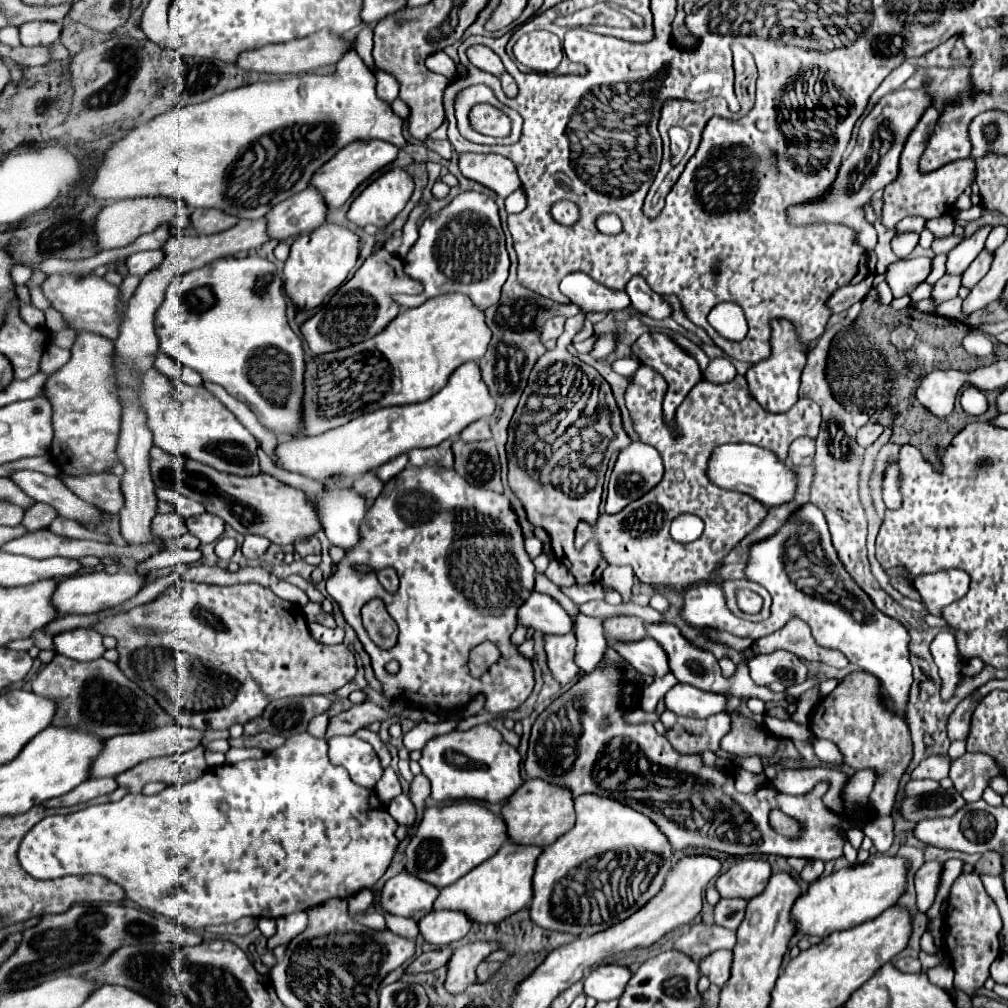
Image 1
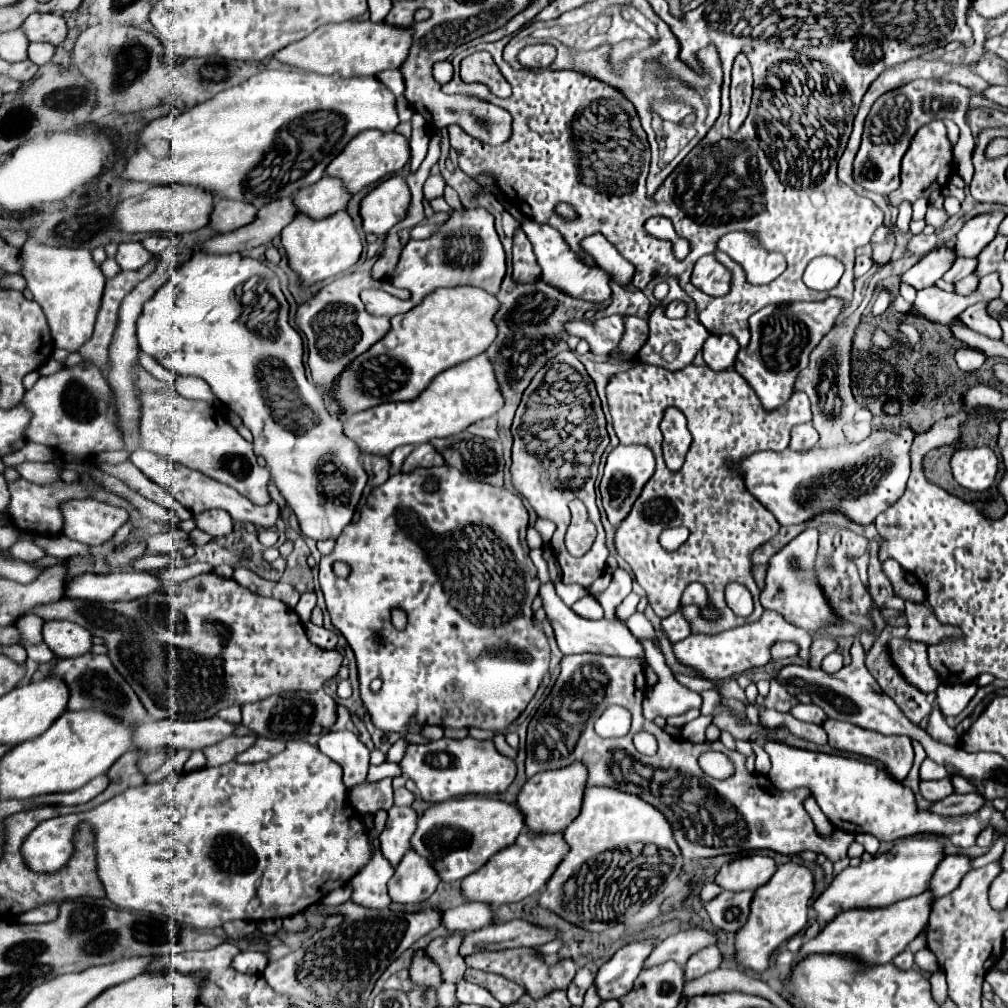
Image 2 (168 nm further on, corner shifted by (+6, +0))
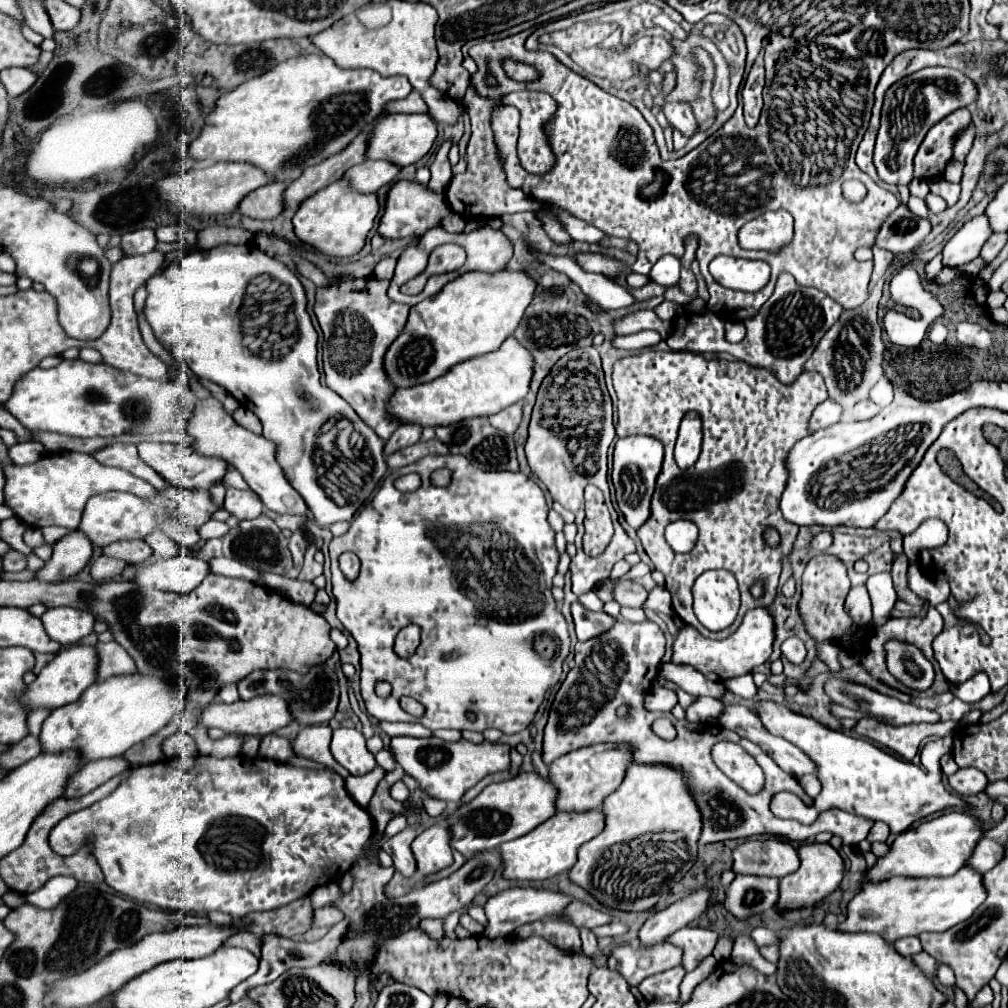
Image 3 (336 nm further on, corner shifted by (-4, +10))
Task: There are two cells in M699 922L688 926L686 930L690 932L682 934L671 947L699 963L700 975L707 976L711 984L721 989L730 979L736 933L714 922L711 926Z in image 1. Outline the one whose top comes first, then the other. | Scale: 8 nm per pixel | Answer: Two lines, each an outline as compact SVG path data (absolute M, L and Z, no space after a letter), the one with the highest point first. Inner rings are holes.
M699 922L688 926L686 930L690 932L682 934L671 947L696 963L719 950L733 951L737 942L735 931L717 926L714 922L710 923L711 926L698 924Z
M723 949L713 952L699 960L700 975L707 976L711 984L721 989L730 979L732 962L733 951Z

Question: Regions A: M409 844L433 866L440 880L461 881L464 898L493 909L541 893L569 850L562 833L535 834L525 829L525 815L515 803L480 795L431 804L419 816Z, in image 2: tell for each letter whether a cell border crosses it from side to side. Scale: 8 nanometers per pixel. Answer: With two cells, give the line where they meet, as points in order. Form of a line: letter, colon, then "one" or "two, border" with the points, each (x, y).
A: two, border (524, 829), (511, 844), (500, 849), (478, 869), (460, 880)

